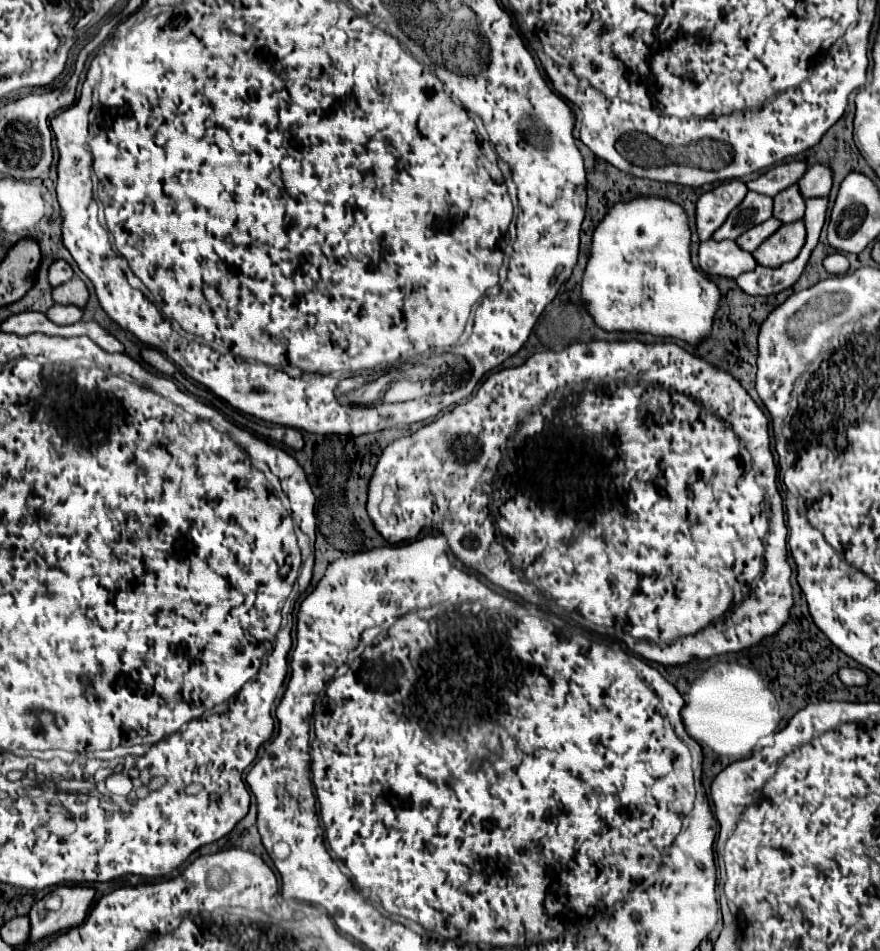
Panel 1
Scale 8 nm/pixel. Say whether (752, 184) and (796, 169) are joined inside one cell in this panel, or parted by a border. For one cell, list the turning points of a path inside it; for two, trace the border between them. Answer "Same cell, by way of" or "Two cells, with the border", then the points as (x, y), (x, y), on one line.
Same cell, by way of (763, 187)

